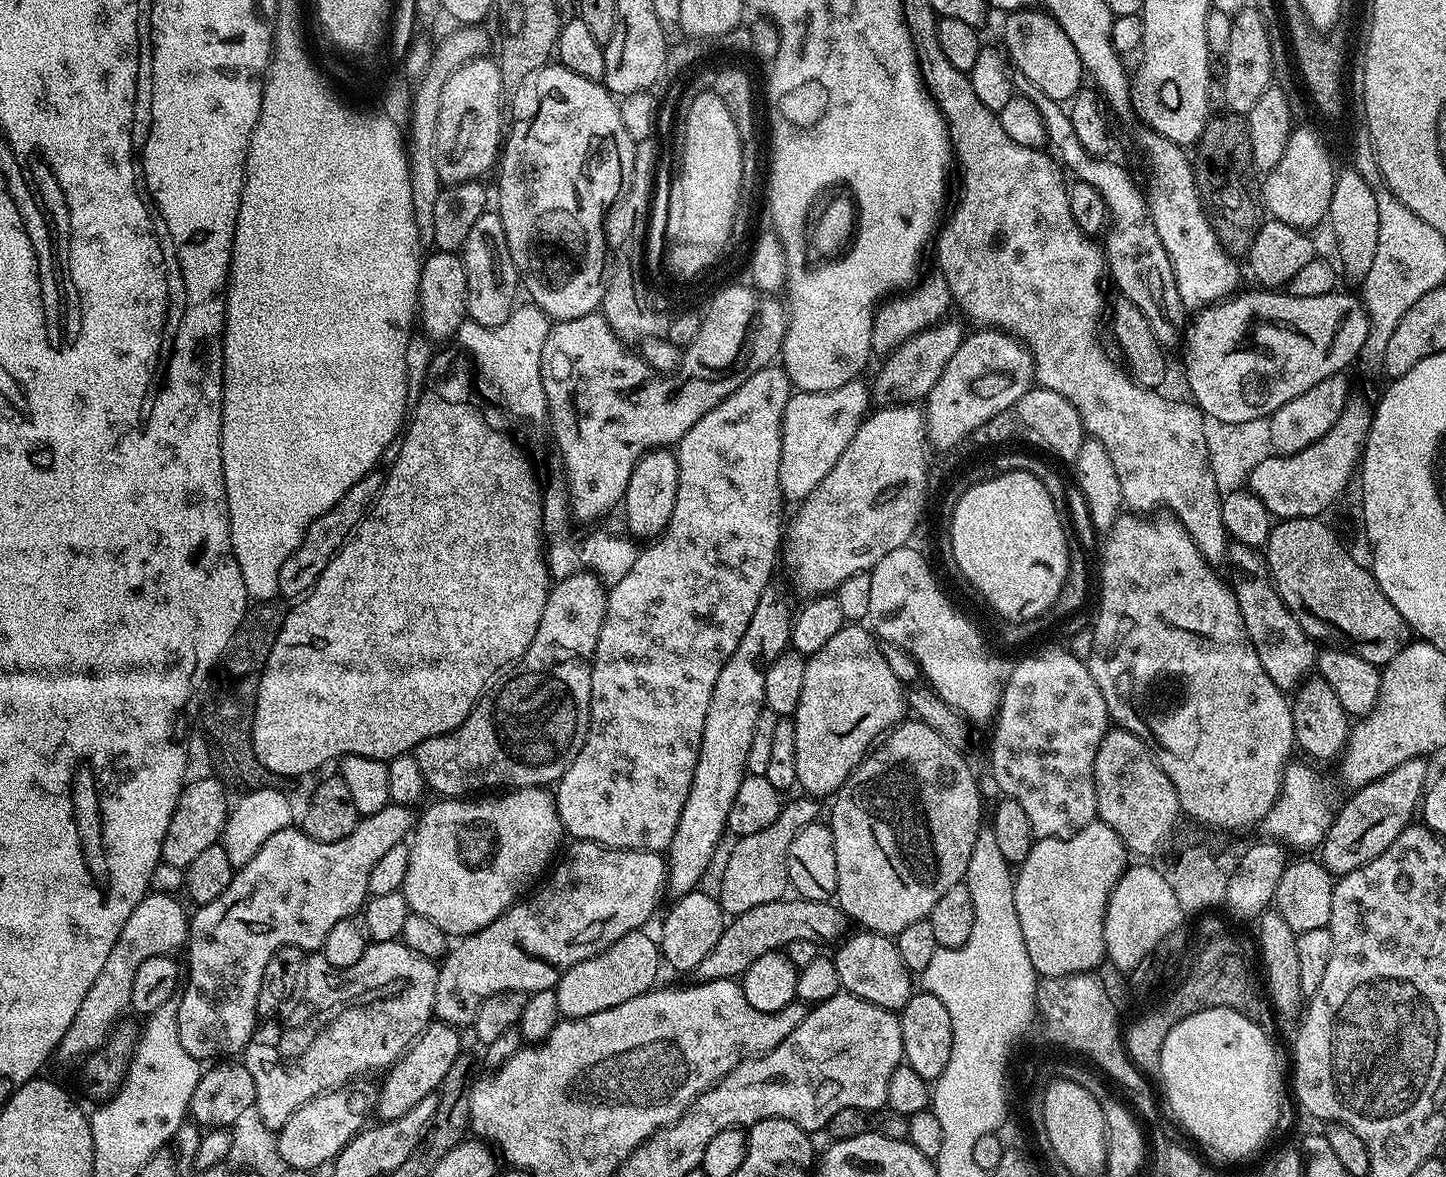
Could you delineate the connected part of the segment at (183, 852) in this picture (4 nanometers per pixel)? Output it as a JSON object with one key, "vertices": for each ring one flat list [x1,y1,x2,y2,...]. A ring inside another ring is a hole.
{"vertices":[[192,778,180,789,179,802,174,806,170,826,166,826,166,838,162,838,161,861,172,868,183,870,203,854,208,847,214,846,224,834,230,799,224,791,225,785,219,779,196,780]]}

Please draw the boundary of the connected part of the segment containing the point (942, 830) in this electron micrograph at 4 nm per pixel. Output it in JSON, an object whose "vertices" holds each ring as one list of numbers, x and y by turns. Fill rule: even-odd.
{"vertices":[[908,718,891,729,869,751,859,766,846,778,842,787,831,797,832,820,830,819,830,827,834,834,834,854,838,862,835,899,849,921,856,923,857,920,861,929,894,938,902,930,906,930,906,926,911,926,912,923,919,920,929,919,934,910,934,902,938,902,938,898,942,898,942,894,946,894,946,890,950,890,950,886,963,881,966,870,970,866,970,854,974,850,974,842,982,827,980,788,976,785,976,776,972,773,971,766,964,761,964,755,965,753,961,749,950,746,950,742,943,740,936,731,930,730,930,726,926,726,921,720]]}

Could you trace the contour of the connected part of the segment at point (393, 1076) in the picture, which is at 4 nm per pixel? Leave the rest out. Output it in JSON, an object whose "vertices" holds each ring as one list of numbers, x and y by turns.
{"vertices":[[433,1022,424,1029,424,1033,408,1047,408,1051,387,1069,388,1077,380,1088,380,1100,378,1096,379,1119,384,1122,391,1122,402,1118,414,1110,416,1106,428,1095,435,1093,440,1084,446,1078,446,1070,454,1063,454,1058,462,1054,460,1048,460,1036,455,1027,443,1022]]}

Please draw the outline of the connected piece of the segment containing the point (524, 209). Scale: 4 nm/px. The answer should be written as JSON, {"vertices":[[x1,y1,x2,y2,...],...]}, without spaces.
{"vertices":[[552,62,543,67,537,72,534,79,537,82,538,98,540,99,537,114,529,122,513,123,510,128,512,133,509,136,507,133,502,144,502,155,498,160,498,172,500,168,498,211,502,218,502,226,506,226,506,242,510,246,510,254,516,263,516,271,520,273,523,291,526,290,532,295,531,303,553,321,573,320,597,311,600,307,600,300,604,296,606,281,605,213,611,205,615,205,621,199,622,193,631,181,637,141,632,140,630,134,626,134,626,126,622,126,620,117,620,105,603,83,590,78,582,78,582,74,574,74,574,70,566,70,559,62]]}

